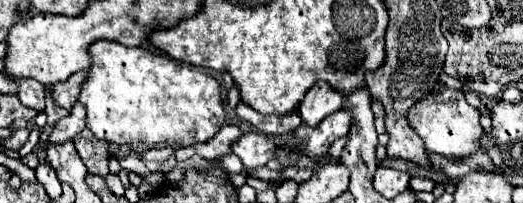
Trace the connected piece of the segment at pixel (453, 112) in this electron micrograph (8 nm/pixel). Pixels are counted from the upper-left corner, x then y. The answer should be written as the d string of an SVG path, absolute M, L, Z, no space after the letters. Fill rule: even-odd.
M439 90L421 102L413 104L409 108L407 120L409 126L419 134L419 138L425 142L429 152L437 152L443 156L469 156L479 150L479 138L483 134L483 128L479 124L481 112L467 104L463 92L457 90Z

